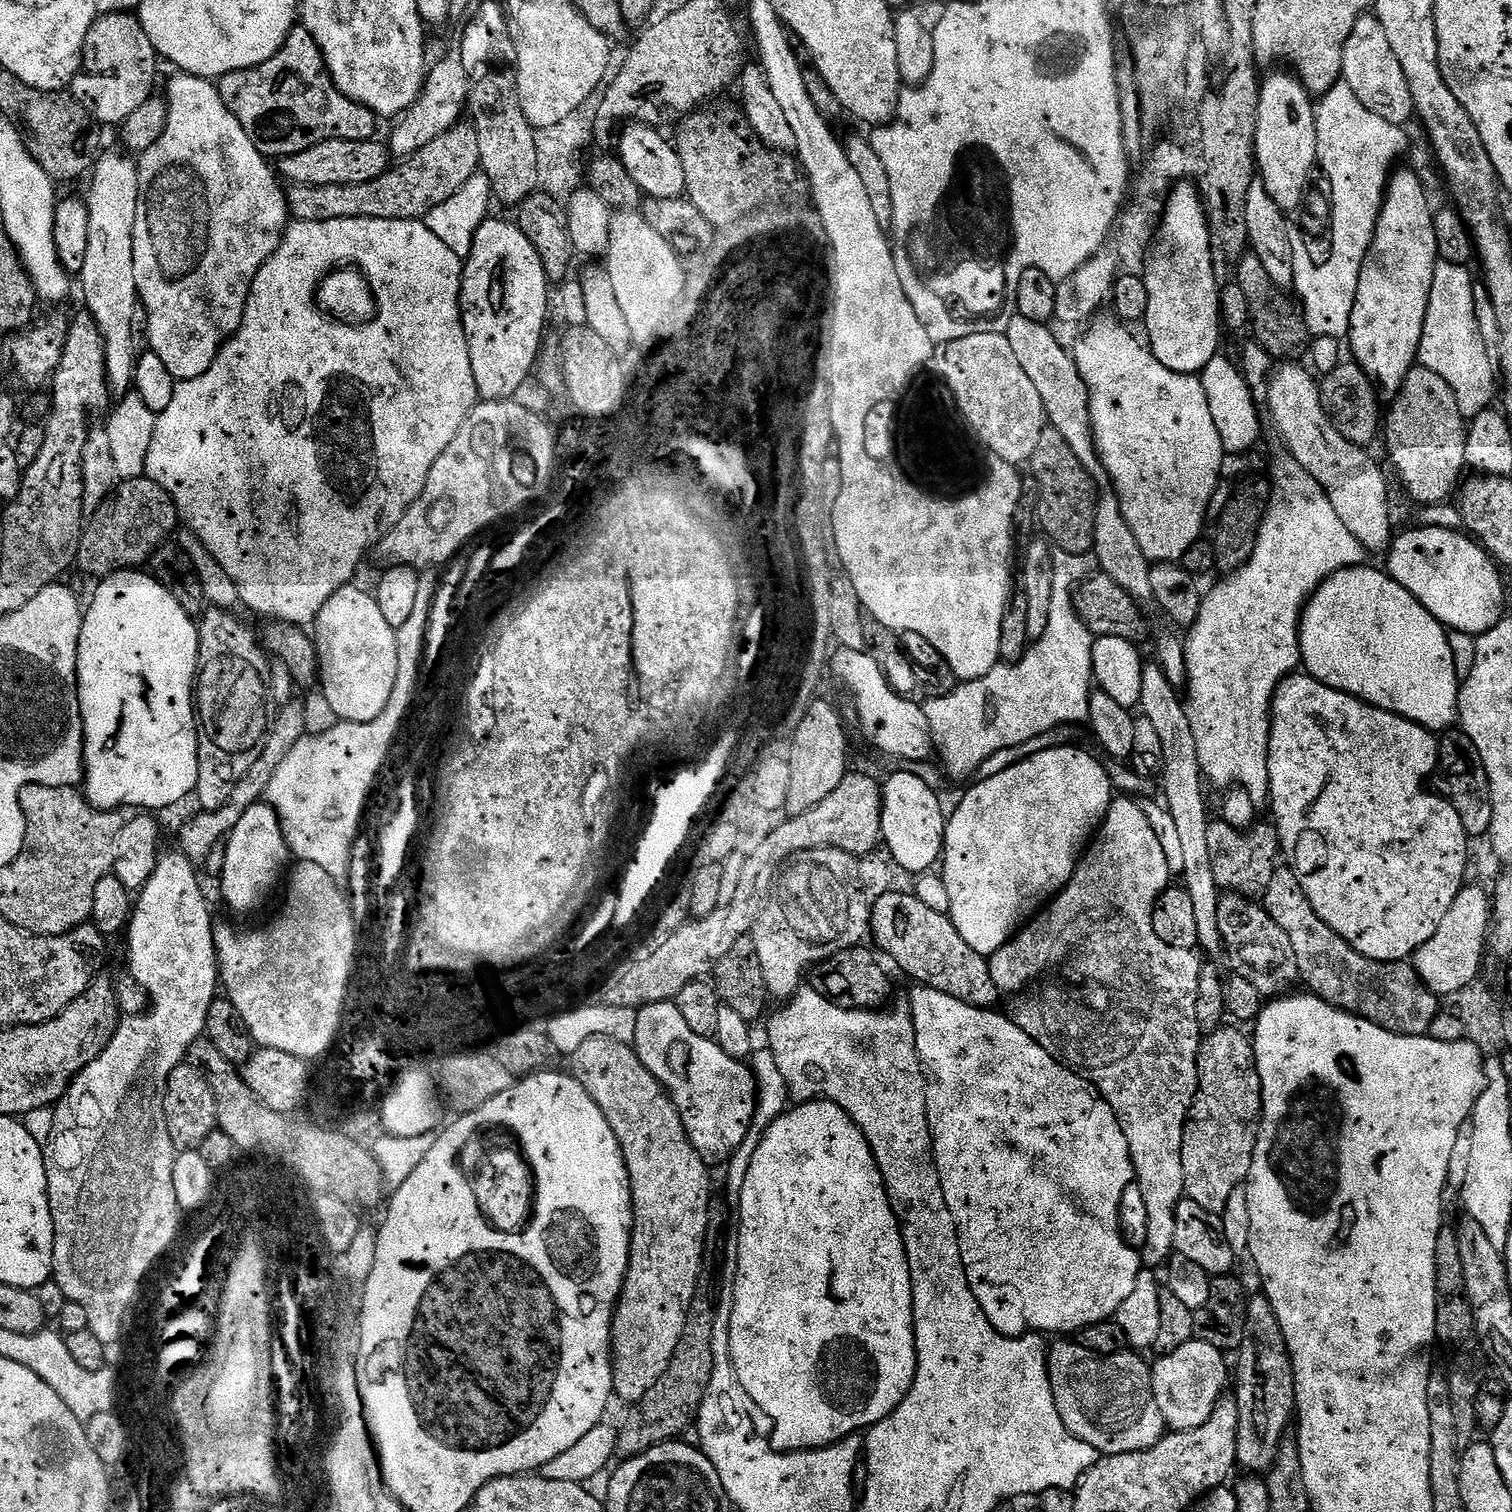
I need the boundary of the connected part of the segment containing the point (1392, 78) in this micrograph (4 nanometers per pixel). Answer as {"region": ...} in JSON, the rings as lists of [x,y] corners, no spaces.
{"region":[[[1365,14],[1356,19],[1356,25],[1344,42],[1340,74],[1343,83],[1354,90],[1358,102],[1362,102],[1370,114],[1378,114],[1378,118],[1386,118],[1386,122],[1401,126],[1413,119],[1414,109],[1410,86],[1406,86],[1406,74],[1402,74],[1402,66],[1398,66],[1398,58],[1394,58],[1394,50],[1390,50],[1386,30],[1382,30],[1375,15]]]}

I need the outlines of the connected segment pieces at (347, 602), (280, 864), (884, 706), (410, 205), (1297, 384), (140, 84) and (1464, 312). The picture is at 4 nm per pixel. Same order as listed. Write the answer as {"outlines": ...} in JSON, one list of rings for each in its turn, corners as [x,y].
{"outlines":[[[[357,586],[340,588],[322,606],[314,621],[314,643],[318,661],[319,687],[324,693],[326,702],[330,702],[337,721],[349,724],[374,722],[382,710],[386,710],[386,702],[390,702],[390,694],[394,694],[394,678],[398,678],[398,642],[396,629],[386,622],[382,610],[378,606],[375,595],[371,591],[363,592]]],[[[266,802],[250,806],[238,826],[226,838],[223,845],[224,865],[220,868],[220,892],[232,912],[248,916],[256,912],[268,900],[268,895],[276,888],[276,883],[285,875],[284,863],[290,860],[288,843],[282,834],[278,814]]],[[[837,647],[830,656],[830,672],[848,687],[852,700],[856,703],[856,716],[864,736],[880,752],[893,756],[896,760],[924,760],[933,755],[930,722],[923,707],[916,700],[900,696],[891,688],[883,676],[878,662],[871,651],[846,650]]],[[[471,123],[455,124],[446,134],[434,138],[430,146],[422,146],[412,156],[397,166],[389,167],[378,178],[361,184],[339,184],[338,186],[306,186],[298,184],[289,187],[286,192],[288,210],[293,221],[326,222],[342,218],[374,218],[375,220],[424,220],[435,207],[442,206],[469,182],[472,175],[481,171],[478,134]]],[[[1296,362],[1281,363],[1269,375],[1268,416],[1281,442],[1288,447],[1285,448],[1287,455],[1293,456],[1298,466],[1318,482],[1330,506],[1334,506],[1334,514],[1342,518],[1342,526],[1346,526],[1369,553],[1383,553],[1394,539],[1392,516],[1388,513],[1388,480],[1371,451],[1350,442],[1332,424],[1320,402],[1317,377],[1307,367],[1298,365]]],[[[126,11],[100,16],[86,34],[82,70],[72,80],[70,95],[85,108],[97,125],[123,125],[130,114],[142,106],[142,102],[153,99],[156,63],[156,51],[142,30],[139,15]]],[[[1437,263],[1432,274],[1418,347],[1419,363],[1434,370],[1434,374],[1450,386],[1454,402],[1465,418],[1488,410],[1493,403],[1492,391],[1498,388],[1494,362],[1488,358],[1490,348],[1480,336],[1480,327],[1476,322],[1475,293],[1468,270],[1463,264]]]]}

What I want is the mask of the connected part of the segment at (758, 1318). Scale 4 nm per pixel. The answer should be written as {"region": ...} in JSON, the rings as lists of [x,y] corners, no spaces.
{"region":[[[815,1099],[789,1107],[766,1130],[762,1142],[758,1142],[754,1150],[754,1156],[750,1158],[750,1170],[746,1170],[746,1178],[742,1182],[738,1211],[740,1224],[736,1228],[734,1243],[736,1273],[731,1277],[734,1298],[730,1310],[730,1354],[739,1391],[745,1397],[748,1395],[760,1407],[761,1414],[772,1423],[771,1451],[805,1452],[807,1448],[825,1448],[827,1444],[836,1444],[882,1422],[882,1418],[890,1415],[904,1401],[914,1382],[914,1298],[900,1225],[896,1223],[884,1179],[862,1130],[858,1130],[846,1110],[829,1100]]]}

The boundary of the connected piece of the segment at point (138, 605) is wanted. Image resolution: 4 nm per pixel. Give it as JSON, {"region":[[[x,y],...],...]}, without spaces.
{"region":[[[117,570],[99,581],[92,601],[86,604],[84,621],[78,642],[78,698],[84,723],[84,783],[82,791],[93,808],[100,812],[114,812],[124,808],[134,810],[152,810],[161,808],[167,810],[180,798],[193,795],[198,782],[198,713],[194,707],[194,685],[200,663],[200,630],[194,617],[185,610],[182,602],[162,586],[155,576],[144,570]]]}

